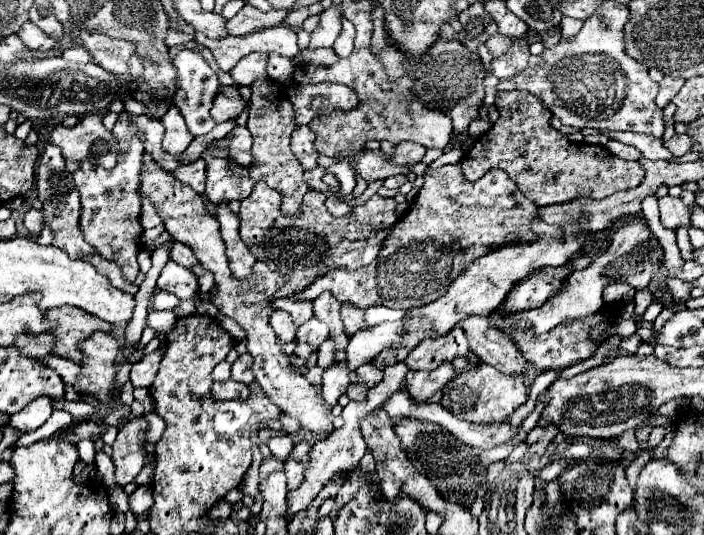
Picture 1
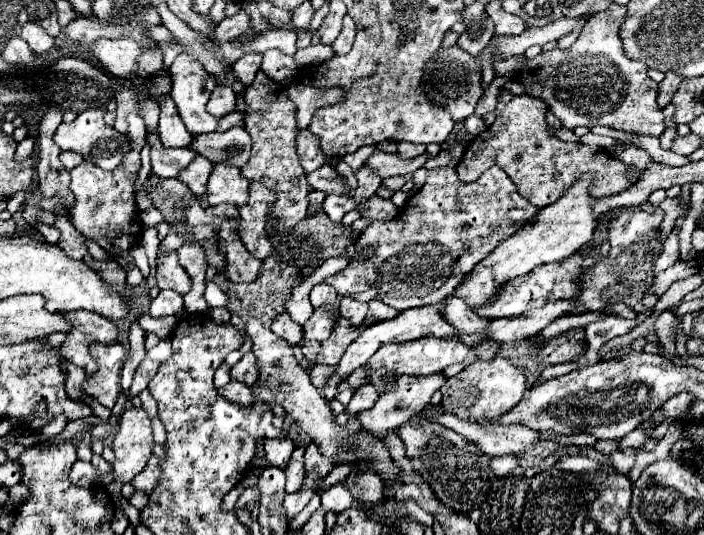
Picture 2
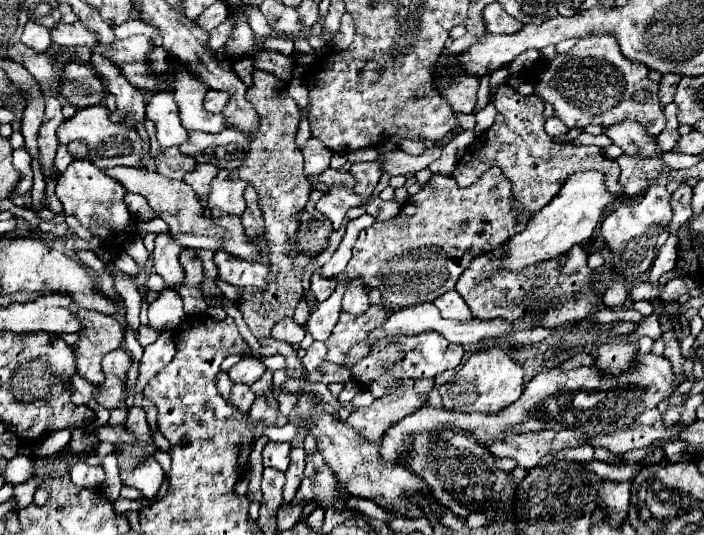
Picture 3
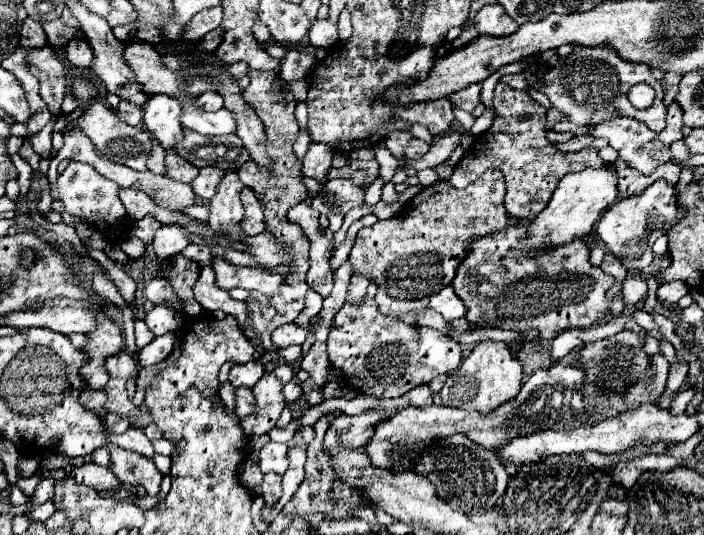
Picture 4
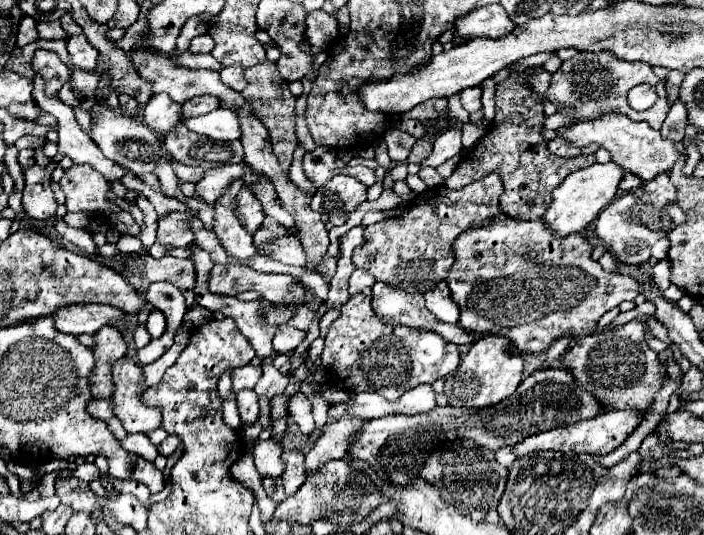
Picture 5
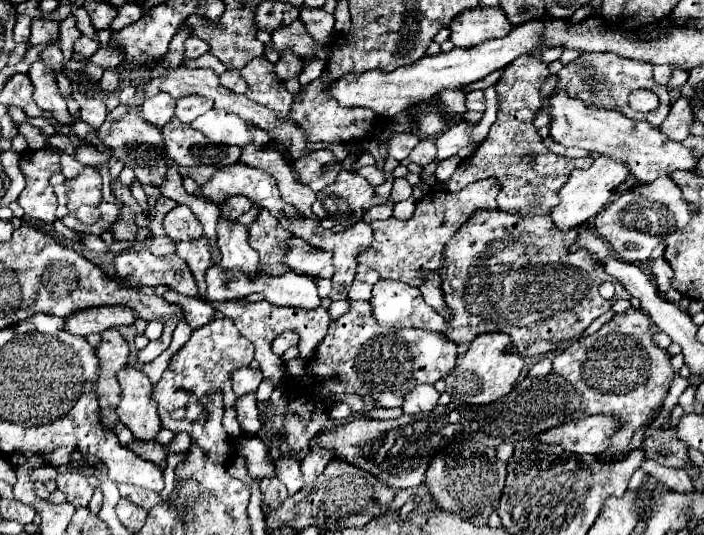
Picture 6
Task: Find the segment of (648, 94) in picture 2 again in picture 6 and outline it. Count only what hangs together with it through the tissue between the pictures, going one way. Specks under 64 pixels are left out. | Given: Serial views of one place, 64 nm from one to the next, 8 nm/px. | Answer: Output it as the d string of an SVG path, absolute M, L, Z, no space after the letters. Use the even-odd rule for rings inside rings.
M584 52L580 58L576 58L572 64L564 66L558 72L558 84L556 88L566 90L568 96L584 100L588 104L594 104L598 108L606 108L606 110L618 110L624 116L632 118L632 120L648 120L652 126L660 126L670 110L670 98L668 98L668 90L666 86L658 86L652 78L652 64L646 62L636 62L636 60L628 60L628 58L620 58L616 54L592 54L592 52ZM638 88L646 88L652 90L658 98L660 98L660 106L654 112L642 114L642 112L634 112L628 106L628 94L638 90Z

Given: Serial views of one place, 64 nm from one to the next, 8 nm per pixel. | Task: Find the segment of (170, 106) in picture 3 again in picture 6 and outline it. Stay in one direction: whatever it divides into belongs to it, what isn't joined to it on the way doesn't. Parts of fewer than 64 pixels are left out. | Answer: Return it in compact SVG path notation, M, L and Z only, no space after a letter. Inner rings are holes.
M160 92L154 98L146 98L142 104L144 120L162 128L174 116L174 106L176 106L176 100L166 92Z

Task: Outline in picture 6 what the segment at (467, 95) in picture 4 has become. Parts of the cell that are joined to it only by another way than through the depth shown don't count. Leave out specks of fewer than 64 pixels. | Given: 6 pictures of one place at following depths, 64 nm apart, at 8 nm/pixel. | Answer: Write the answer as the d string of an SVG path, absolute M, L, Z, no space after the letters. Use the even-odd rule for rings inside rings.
M474 90L470 94L466 94L466 108L468 110L476 110L476 112L484 112L484 92L482 90Z

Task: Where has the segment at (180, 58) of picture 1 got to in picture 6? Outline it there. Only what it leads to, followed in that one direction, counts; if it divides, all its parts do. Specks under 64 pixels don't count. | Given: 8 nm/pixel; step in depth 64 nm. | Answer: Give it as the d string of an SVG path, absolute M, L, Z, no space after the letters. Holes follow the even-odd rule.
M208 110L192 122L192 128L200 130L208 140L220 146L246 148L246 144L252 140L252 128L228 112Z

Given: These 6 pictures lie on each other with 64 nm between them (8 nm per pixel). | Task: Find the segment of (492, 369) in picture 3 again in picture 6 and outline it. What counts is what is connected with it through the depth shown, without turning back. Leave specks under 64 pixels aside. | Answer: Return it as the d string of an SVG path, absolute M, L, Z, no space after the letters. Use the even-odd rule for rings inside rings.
M478 334L470 342L468 352L462 356L460 364L456 364L456 368L446 376L446 392L458 404L492 404L512 390L522 366L524 360L518 352L514 352L514 342L508 334Z

